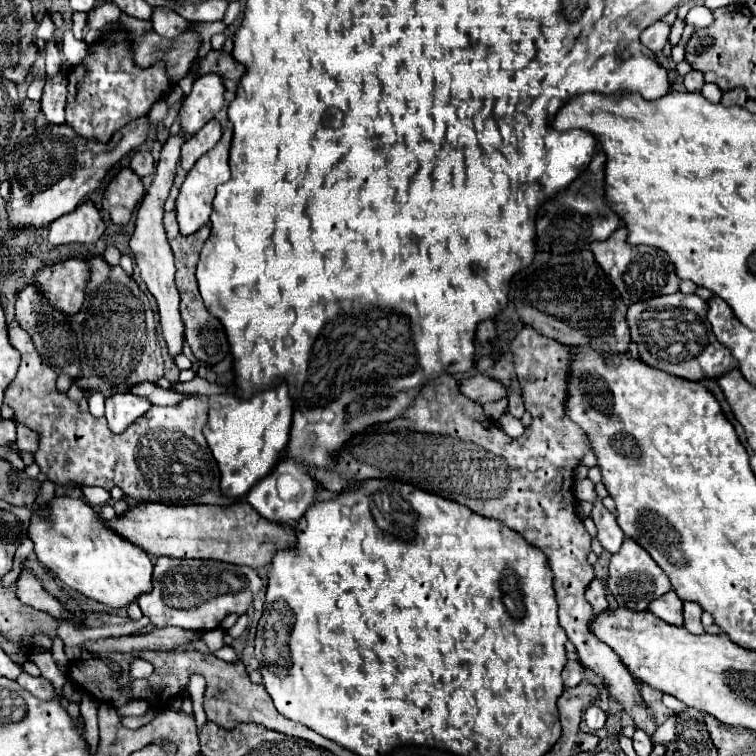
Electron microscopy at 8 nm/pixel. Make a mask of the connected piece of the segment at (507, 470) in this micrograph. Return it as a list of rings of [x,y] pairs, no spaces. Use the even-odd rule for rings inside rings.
[[[530,326],[520,330],[512,340],[511,350],[525,408],[534,418],[532,426],[526,428],[520,438],[506,436],[496,422],[486,418],[478,402],[470,402],[460,394],[456,378],[442,374],[424,384],[418,398],[414,398],[404,414],[366,428],[366,432],[356,434],[350,444],[346,442],[340,448],[334,458],[334,478],[340,474],[340,480],[332,484],[328,474],[316,474],[316,478],[322,488],[332,492],[348,490],[364,482],[364,478],[398,478],[436,496],[466,504],[478,514],[496,518],[522,534],[548,556],[554,572],[560,626],[576,644],[582,664],[606,682],[610,696],[622,702],[638,728],[646,734],[654,734],[654,714],[646,708],[630,672],[622,666],[618,654],[590,630],[594,612],[584,592],[594,580],[594,570],[586,562],[592,538],[576,512],[576,498],[572,492],[574,468],[590,446],[582,430],[566,418],[564,410],[566,374],[570,370],[572,352],[568,346],[538,334]]]

